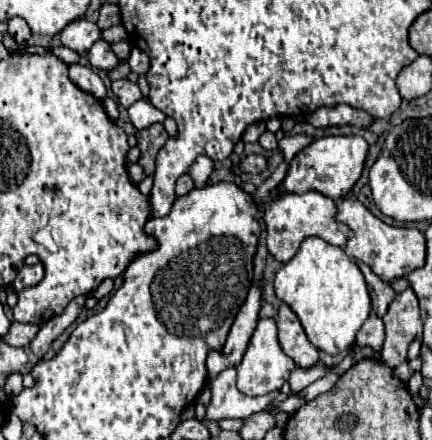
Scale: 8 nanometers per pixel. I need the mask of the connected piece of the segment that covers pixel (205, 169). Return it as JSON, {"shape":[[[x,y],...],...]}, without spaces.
{"shape":[[[211,161],[199,165],[197,171],[193,173],[193,175],[195,175],[195,181],[197,181],[195,185],[197,185],[197,187],[205,187],[205,185],[207,185],[207,179],[209,179],[209,175],[211,175],[211,171],[213,171],[213,163],[211,163]]]}

